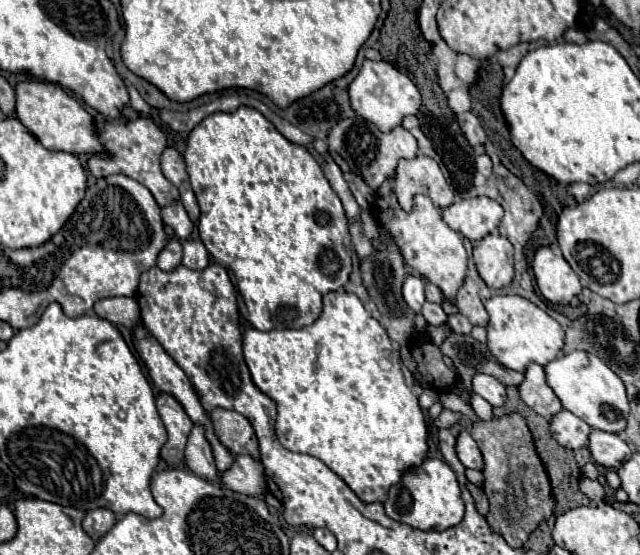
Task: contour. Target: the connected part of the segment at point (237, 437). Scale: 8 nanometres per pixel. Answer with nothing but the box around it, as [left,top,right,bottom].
[209,408,259,460]

